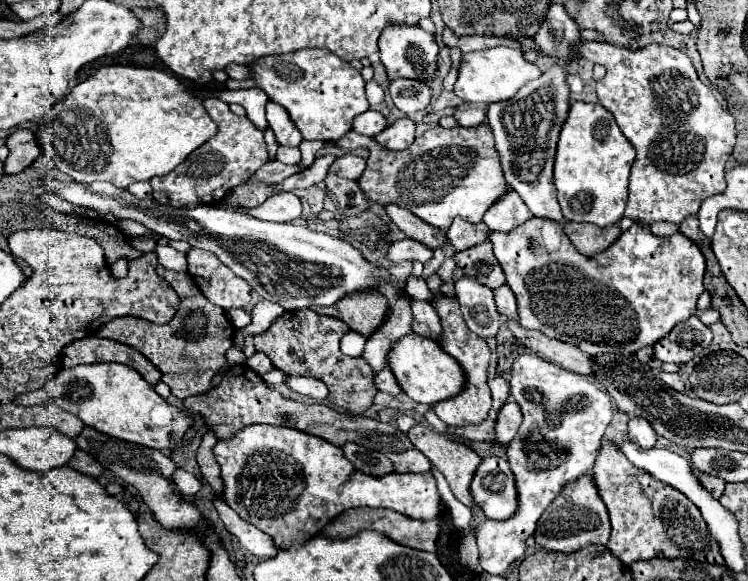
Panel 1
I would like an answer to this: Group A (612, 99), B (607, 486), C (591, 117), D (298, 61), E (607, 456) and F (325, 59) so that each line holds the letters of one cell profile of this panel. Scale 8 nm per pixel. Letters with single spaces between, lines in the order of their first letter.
A
B E
C
D F

